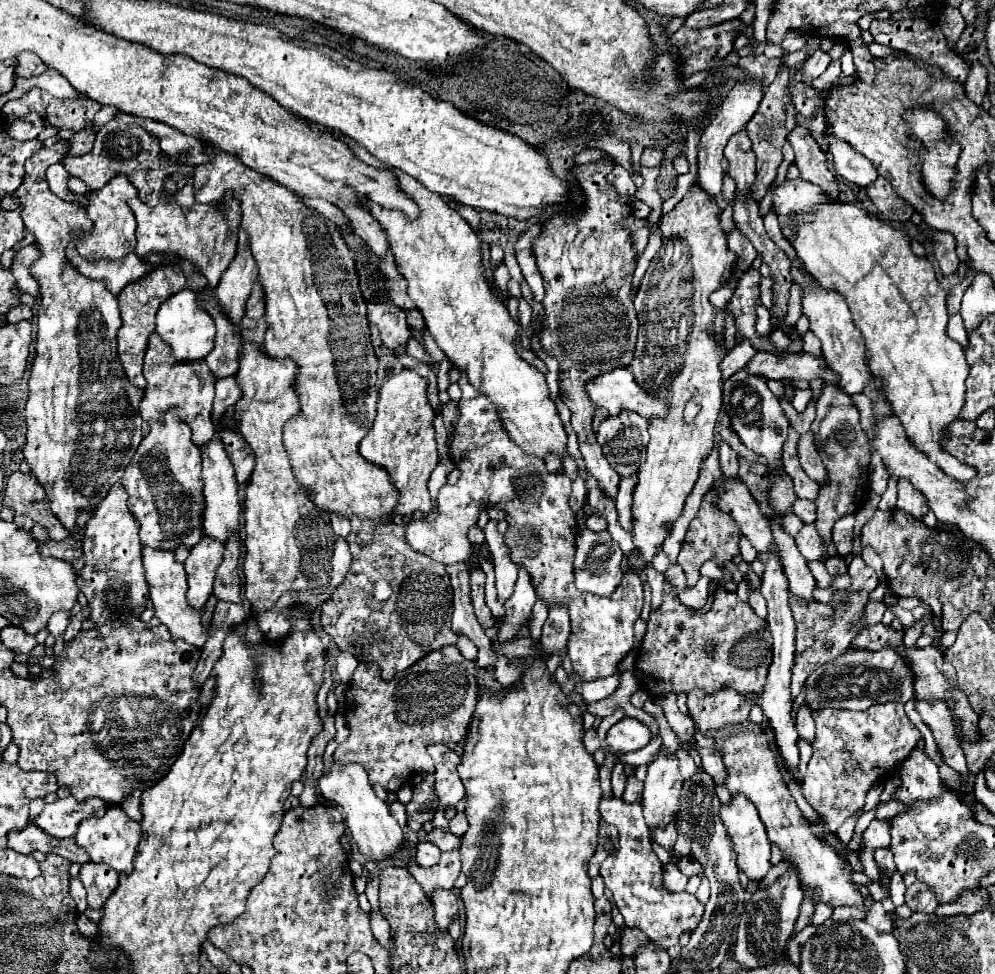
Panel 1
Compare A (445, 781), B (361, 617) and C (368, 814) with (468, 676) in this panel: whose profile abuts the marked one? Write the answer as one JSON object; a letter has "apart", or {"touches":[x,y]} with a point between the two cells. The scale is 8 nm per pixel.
{"A":{"touches":[429,753]},"B":{"touches":[404,668]},"C":{"touches":[357,764]}}

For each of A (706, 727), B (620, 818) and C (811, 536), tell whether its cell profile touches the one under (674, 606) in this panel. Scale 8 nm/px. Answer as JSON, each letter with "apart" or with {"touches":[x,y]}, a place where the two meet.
{"A":{"touches":[716,692]},"B":"apart","C":"apart"}

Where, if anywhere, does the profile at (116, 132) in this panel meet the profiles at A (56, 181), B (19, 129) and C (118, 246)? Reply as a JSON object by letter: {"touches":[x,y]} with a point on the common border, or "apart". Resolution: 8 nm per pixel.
{"A":{"touches":[65,168]},"B":"apart","C":{"touches":[112,178]}}

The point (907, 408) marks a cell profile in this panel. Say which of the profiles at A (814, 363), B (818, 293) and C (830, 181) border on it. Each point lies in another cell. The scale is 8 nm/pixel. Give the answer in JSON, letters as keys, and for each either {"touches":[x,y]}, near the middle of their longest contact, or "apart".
{"A":"apart","B":{"touches":[846,305]},"C":{"touches":[819,188]}}

